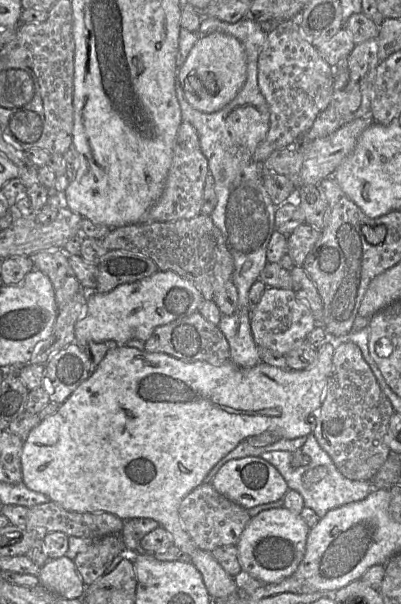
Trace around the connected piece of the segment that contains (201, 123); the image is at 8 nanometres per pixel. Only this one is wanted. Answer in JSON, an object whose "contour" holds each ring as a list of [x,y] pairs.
{"contour":[[[203,16],[196,33],[185,28],[180,29],[176,56],[178,70],[198,38],[213,32],[222,32],[235,37],[243,45],[246,54],[245,83],[235,98],[218,111],[203,113],[194,109],[184,97],[178,73],[175,79],[175,91],[182,121],[189,122],[195,128],[201,151],[208,161],[209,173],[214,178],[217,204],[210,217],[221,231],[226,247],[234,260],[232,281],[238,290],[238,304],[232,315],[221,316],[218,327],[229,343],[231,362],[241,368],[250,368],[262,362],[259,346],[255,343],[251,331],[249,291],[253,283],[259,279],[267,263],[267,248],[272,233],[275,231],[276,206],[272,203],[263,184],[265,169],[262,163],[253,160],[253,154],[257,146],[265,139],[270,126],[269,107],[258,85],[258,56],[266,40],[267,32],[276,23],[278,22],[257,22],[249,18],[227,23]]]}

